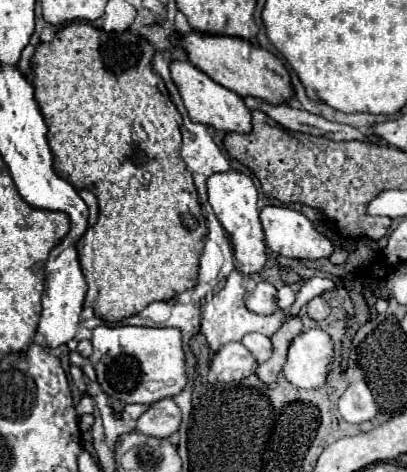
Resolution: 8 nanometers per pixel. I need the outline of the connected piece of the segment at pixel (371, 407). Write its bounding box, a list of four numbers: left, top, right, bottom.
[338,382,378,424]

